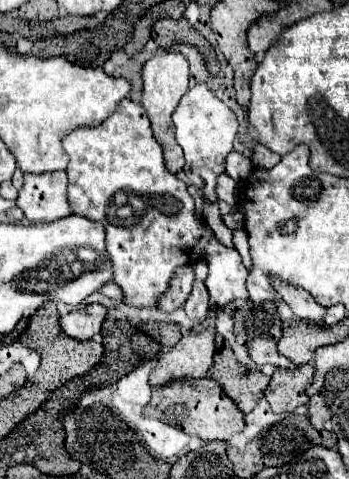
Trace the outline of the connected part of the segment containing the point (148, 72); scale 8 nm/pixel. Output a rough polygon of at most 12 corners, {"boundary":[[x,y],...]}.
{"boundary":[[164,53],[142,69],[142,105],[170,173],[184,167],[172,113],[188,91],[182,53]]}

